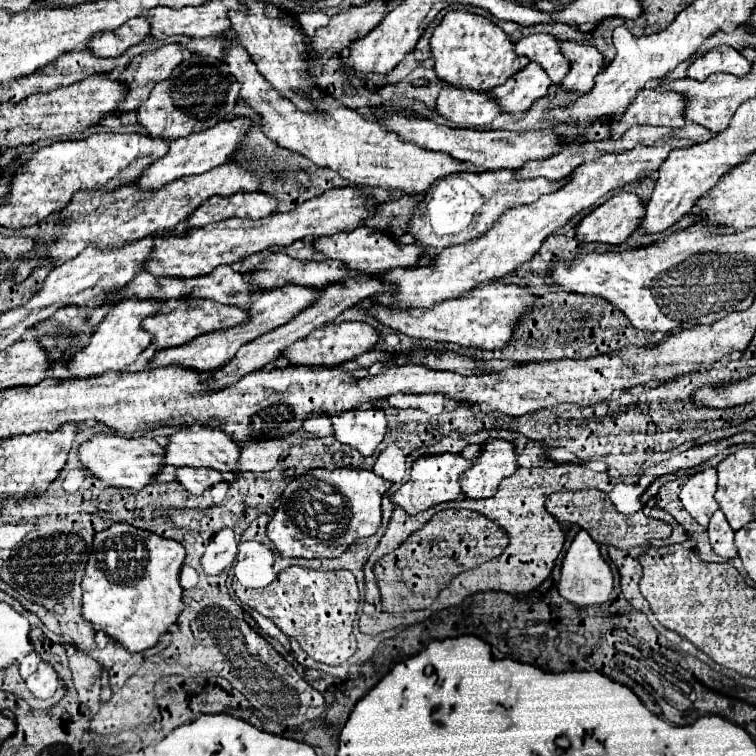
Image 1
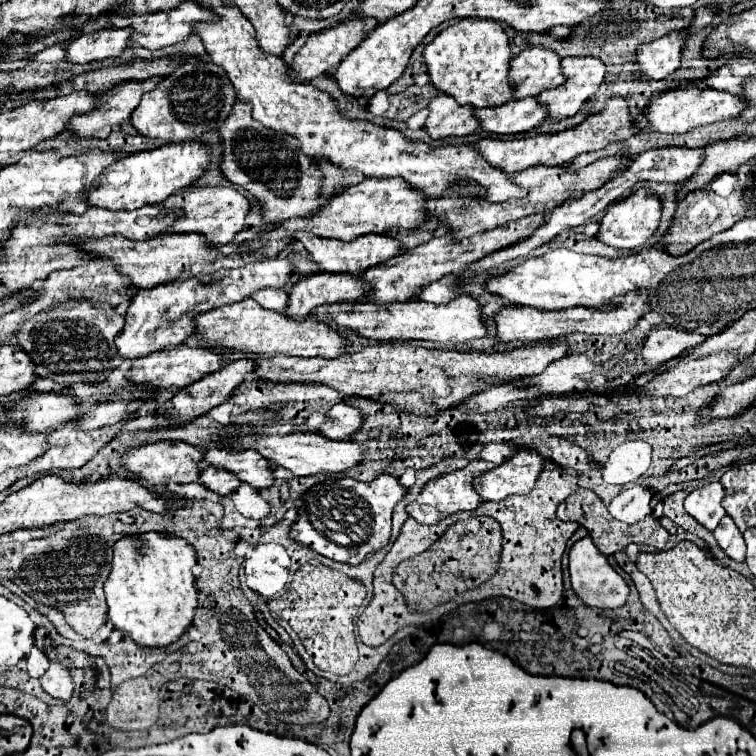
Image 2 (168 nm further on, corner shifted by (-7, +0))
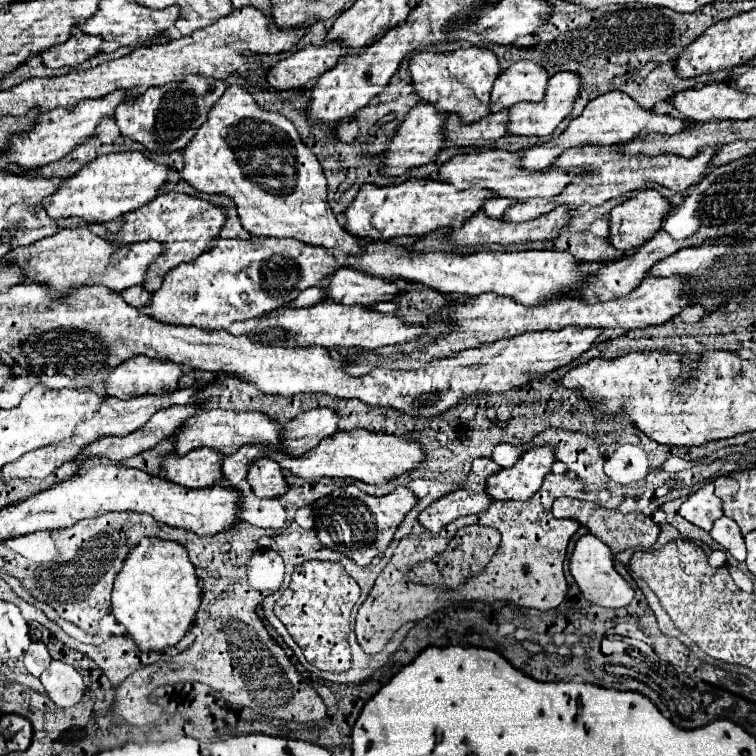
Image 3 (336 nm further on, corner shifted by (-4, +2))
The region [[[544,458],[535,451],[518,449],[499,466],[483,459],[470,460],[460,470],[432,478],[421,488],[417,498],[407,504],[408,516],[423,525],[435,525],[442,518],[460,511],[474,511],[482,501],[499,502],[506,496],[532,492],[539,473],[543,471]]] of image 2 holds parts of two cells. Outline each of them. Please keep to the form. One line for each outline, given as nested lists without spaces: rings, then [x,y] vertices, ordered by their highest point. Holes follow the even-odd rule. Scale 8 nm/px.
[[[518,449],[508,460],[476,476],[475,492],[482,501],[499,502],[506,496],[532,492],[539,473],[543,471],[544,458],[535,451]]]
[[[483,459],[470,460],[467,466],[460,470],[453,472],[447,472],[438,476],[438,478],[432,478],[421,488],[417,498],[407,504],[406,512],[408,516],[412,516],[412,519],[423,525],[435,525],[442,518],[456,514],[460,511],[474,511],[479,507],[479,503],[482,502],[479,494],[475,492],[473,486],[473,480],[476,476],[492,470],[494,464],[487,462]]]

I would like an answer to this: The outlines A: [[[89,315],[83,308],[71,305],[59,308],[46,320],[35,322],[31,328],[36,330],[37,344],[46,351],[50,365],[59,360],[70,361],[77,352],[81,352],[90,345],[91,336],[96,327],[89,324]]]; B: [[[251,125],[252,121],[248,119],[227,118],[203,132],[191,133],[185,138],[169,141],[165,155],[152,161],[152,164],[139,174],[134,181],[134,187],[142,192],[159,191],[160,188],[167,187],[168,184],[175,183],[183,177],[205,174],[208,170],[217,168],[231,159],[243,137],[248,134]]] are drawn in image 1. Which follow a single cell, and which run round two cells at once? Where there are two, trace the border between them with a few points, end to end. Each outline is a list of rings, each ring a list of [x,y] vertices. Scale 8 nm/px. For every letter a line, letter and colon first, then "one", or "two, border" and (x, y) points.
A: one
B: one

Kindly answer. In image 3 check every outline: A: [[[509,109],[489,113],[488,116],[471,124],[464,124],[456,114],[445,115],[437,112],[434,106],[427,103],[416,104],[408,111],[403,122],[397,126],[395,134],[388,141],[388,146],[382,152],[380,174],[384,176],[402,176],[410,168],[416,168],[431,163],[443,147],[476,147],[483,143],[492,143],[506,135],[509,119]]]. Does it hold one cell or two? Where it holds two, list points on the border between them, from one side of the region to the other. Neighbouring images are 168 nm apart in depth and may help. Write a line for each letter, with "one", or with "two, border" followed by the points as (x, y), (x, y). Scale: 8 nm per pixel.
A: two, border (448, 115), (442, 126), (443, 146)

